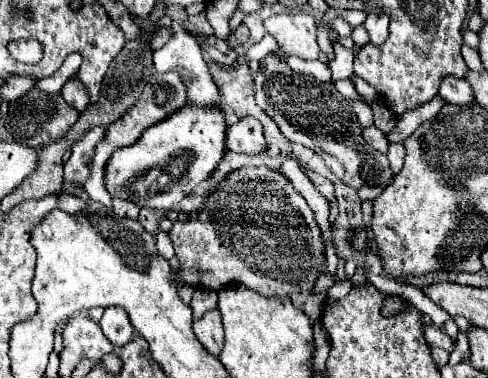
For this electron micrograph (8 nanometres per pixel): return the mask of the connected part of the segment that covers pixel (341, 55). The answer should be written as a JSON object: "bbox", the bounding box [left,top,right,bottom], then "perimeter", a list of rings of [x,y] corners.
{"bbox":[319,43,355,81],"perimeter":[[[340,43],[333,44],[335,57],[328,61],[327,57],[320,53],[319,60],[329,66],[332,72],[332,79],[338,81],[340,79],[350,79],[355,73],[353,70],[353,59],[355,54],[353,50],[343,48]]]}

